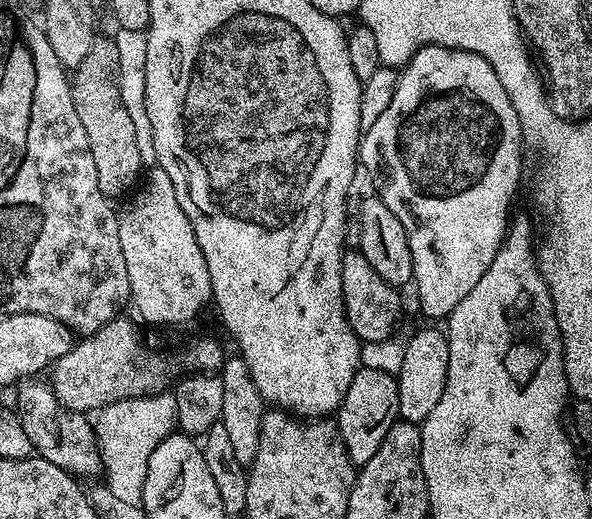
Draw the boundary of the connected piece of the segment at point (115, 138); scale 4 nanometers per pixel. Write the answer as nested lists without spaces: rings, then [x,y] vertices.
[[[95,34],[88,53],[72,71],[69,82],[72,105],[76,105],[76,117],[80,117],[84,133],[88,133],[92,161],[96,161],[96,181],[111,201],[117,200],[117,195],[124,194],[126,190],[129,192],[139,182],[144,171],[140,151],[136,149],[136,131],[132,119],[128,117],[128,109],[124,109],[117,78],[118,54],[113,38],[109,34]]]

